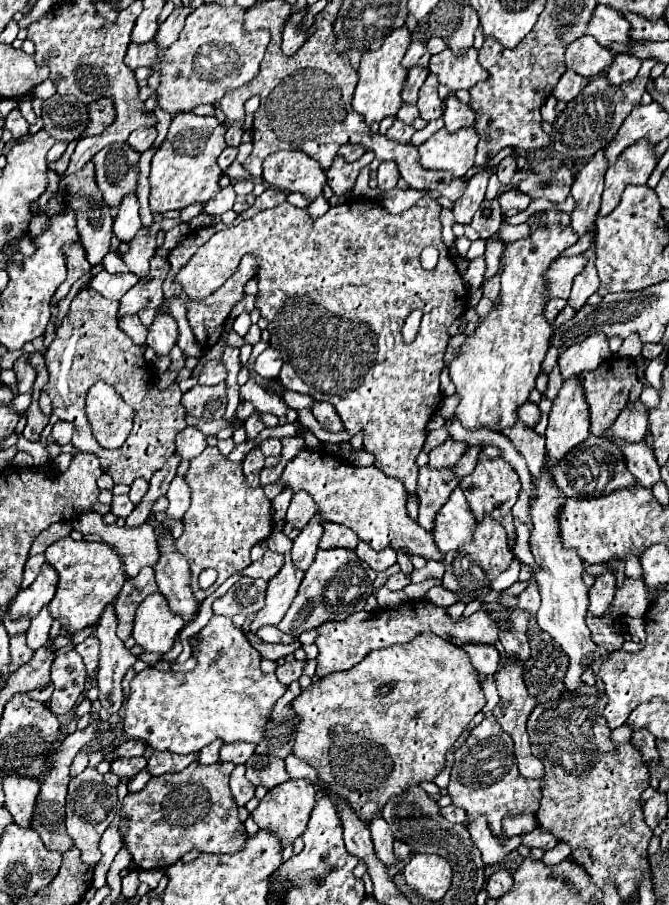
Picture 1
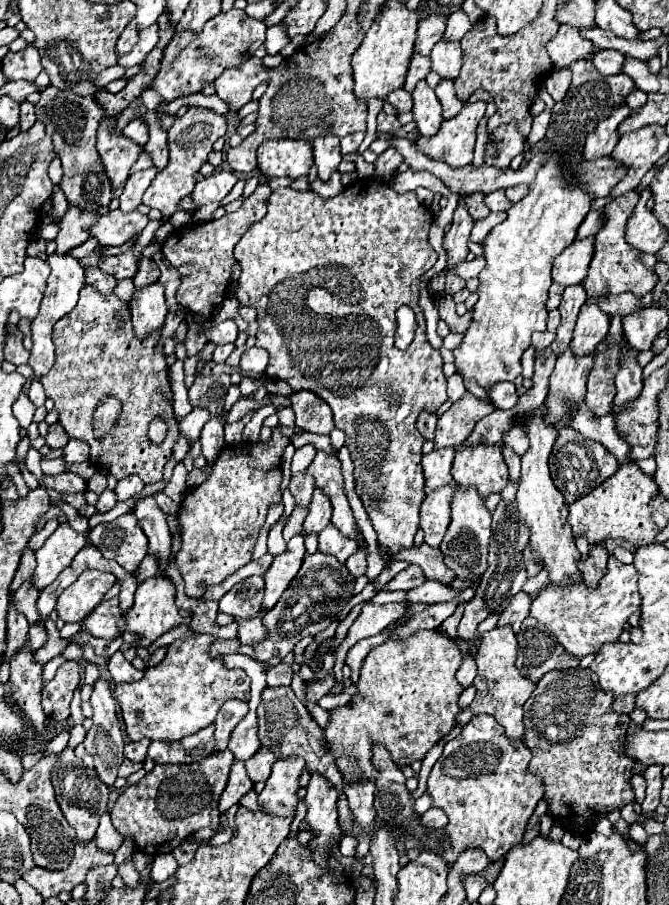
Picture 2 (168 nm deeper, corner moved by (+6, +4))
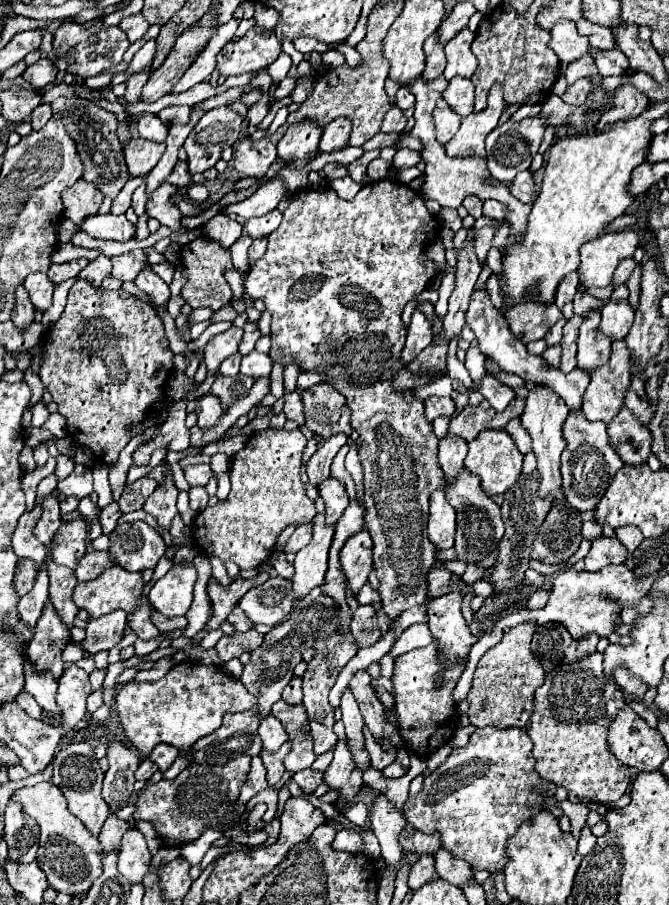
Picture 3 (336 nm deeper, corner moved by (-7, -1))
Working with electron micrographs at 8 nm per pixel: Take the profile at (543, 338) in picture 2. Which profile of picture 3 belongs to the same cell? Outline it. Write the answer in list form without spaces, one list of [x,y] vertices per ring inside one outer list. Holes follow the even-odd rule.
[[[566,319],[564,321],[558,321],[550,331],[548,331],[548,335],[544,337],[546,339],[546,345],[548,347],[552,347],[552,345],[558,345],[560,343],[560,339],[562,339],[562,327],[564,327],[564,323],[566,323]]]

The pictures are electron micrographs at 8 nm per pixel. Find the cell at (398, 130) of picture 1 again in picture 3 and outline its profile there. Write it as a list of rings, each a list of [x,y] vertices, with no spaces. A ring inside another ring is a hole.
[[[392,107],[386,113],[384,121],[382,121],[382,131],[384,133],[402,133],[404,127],[406,127],[406,117],[404,117],[402,109],[400,107]]]

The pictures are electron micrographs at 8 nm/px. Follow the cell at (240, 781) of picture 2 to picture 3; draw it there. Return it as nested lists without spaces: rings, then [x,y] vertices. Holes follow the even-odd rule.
[[[256,755],[252,757],[252,767],[250,767],[250,773],[248,773],[248,779],[240,791],[240,797],[236,801],[236,805],[246,805],[256,793],[260,793],[262,789],[266,789],[268,783],[266,783],[266,771],[264,771],[264,765],[262,765],[262,759]]]

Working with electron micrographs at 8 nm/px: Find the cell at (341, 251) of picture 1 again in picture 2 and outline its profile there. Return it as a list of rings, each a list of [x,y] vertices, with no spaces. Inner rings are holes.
[[[373,178],[357,180],[333,198],[321,198],[313,190],[299,192],[299,190],[293,190],[293,188],[277,188],[269,198],[267,216],[261,222],[257,222],[255,226],[251,226],[247,230],[247,234],[235,246],[235,260],[243,268],[235,298],[239,302],[245,302],[245,304],[251,304],[251,306],[257,308],[259,328],[257,328],[257,344],[255,346],[269,352],[269,364],[267,364],[265,374],[269,378],[285,380],[293,390],[311,390],[311,392],[319,394],[331,406],[335,426],[347,434],[345,444],[347,444],[347,448],[351,452],[351,460],[355,464],[355,492],[361,498],[361,502],[363,502],[363,506],[369,514],[373,530],[377,532],[377,544],[383,550],[383,560],[387,562],[385,568],[389,568],[393,554],[397,554],[399,550],[405,550],[405,548],[413,548],[413,538],[415,538],[415,532],[419,528],[419,506],[425,498],[425,492],[423,492],[425,476],[423,476],[423,466],[421,466],[421,448],[423,448],[425,438],[415,428],[417,416],[419,416],[421,410],[437,410],[447,400],[445,376],[441,372],[443,358],[441,358],[439,350],[433,348],[427,342],[425,316],[423,316],[423,310],[419,308],[419,280],[437,262],[437,252],[427,242],[431,220],[433,220],[433,212],[419,204],[415,192],[399,194],[389,186],[389,182],[379,182],[379,180],[373,180]],[[403,304],[413,308],[415,318],[417,318],[417,334],[415,334],[413,344],[407,350],[399,350],[399,348],[393,346],[395,310]]]

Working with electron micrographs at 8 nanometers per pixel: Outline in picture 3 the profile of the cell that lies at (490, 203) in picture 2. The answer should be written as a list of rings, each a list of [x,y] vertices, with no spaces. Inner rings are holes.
[[[488,199],[488,201],[484,201],[484,215],[492,217],[492,219],[504,219],[508,215],[508,207],[504,207],[500,201]]]

